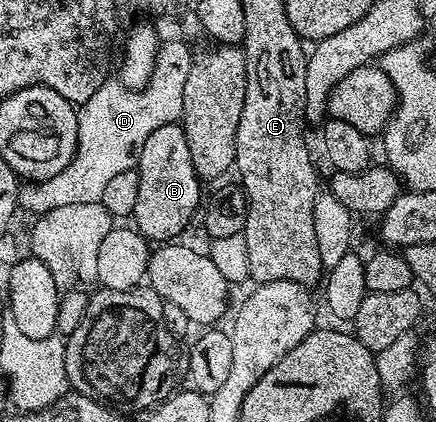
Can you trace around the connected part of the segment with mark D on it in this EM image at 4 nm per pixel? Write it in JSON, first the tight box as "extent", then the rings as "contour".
{"extent":[19,37,193,216],"contour":[[[182,37],[160,41],[159,51],[155,57],[155,67],[147,85],[142,88],[128,88],[119,80],[104,82],[89,100],[85,100],[77,110],[77,148],[73,160],[57,176],[49,176],[43,182],[28,181],[20,185],[19,206],[27,209],[31,216],[45,212],[53,212],[53,208],[66,208],[69,204],[93,204],[101,202],[101,192],[121,172],[129,172],[139,165],[141,148],[145,148],[145,140],[157,132],[157,128],[165,128],[170,122],[178,123],[182,116],[182,97],[185,80],[188,79],[193,50],[186,46],[188,43]]]}

